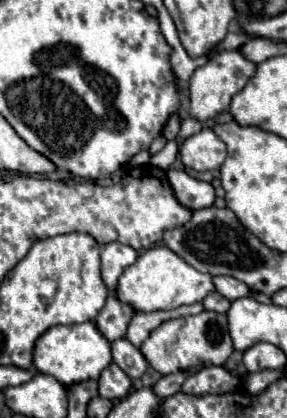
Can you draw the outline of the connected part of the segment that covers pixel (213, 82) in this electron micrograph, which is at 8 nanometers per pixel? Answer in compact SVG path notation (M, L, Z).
M223 50L213 60L209 60L205 66L197 68L195 74L189 80L189 106L191 116L197 120L209 120L221 114L229 104L233 94L241 92L247 84L247 80L255 74L255 64L249 62L241 50Z

